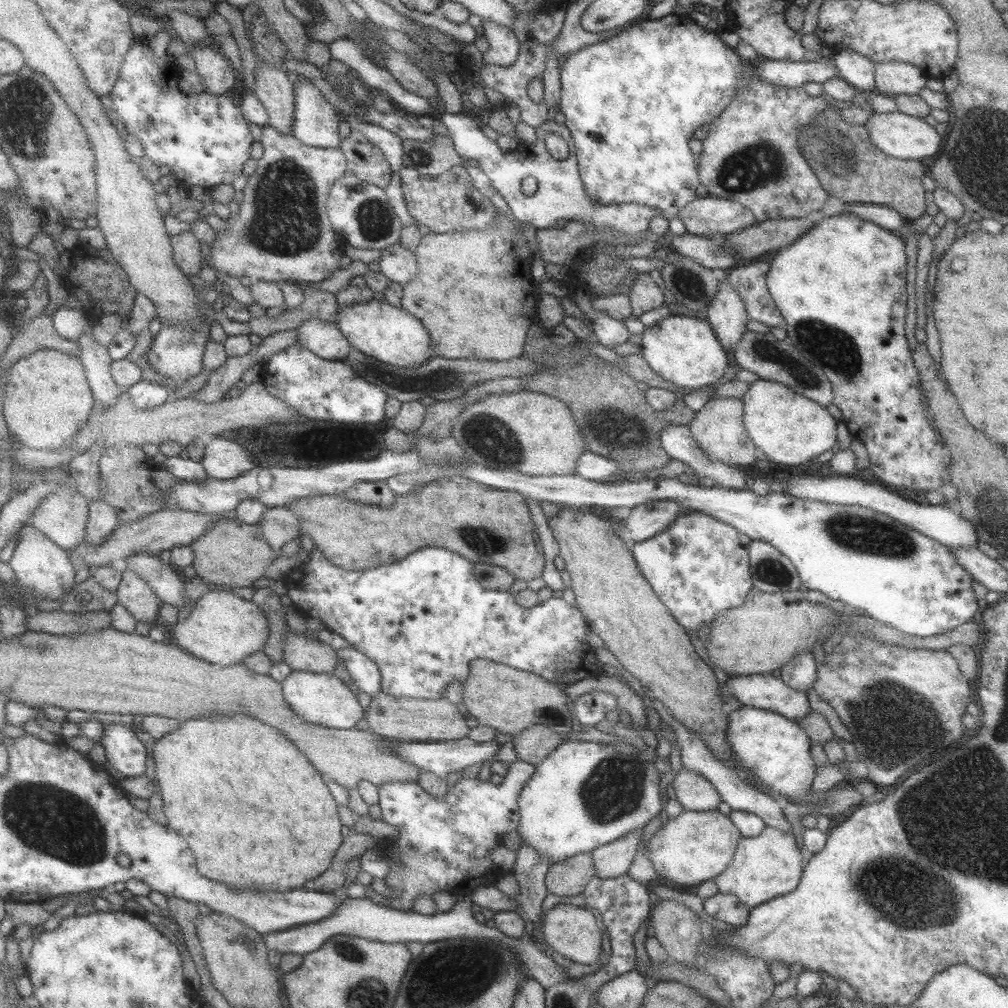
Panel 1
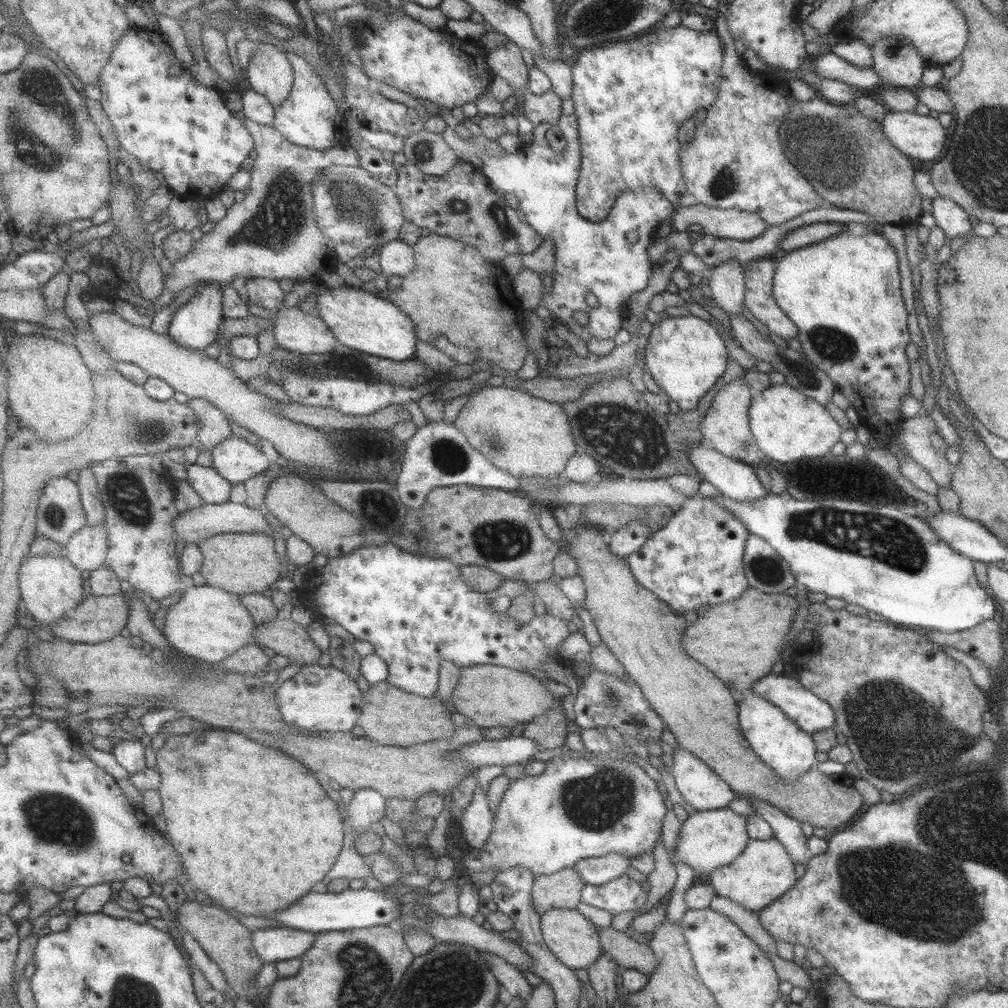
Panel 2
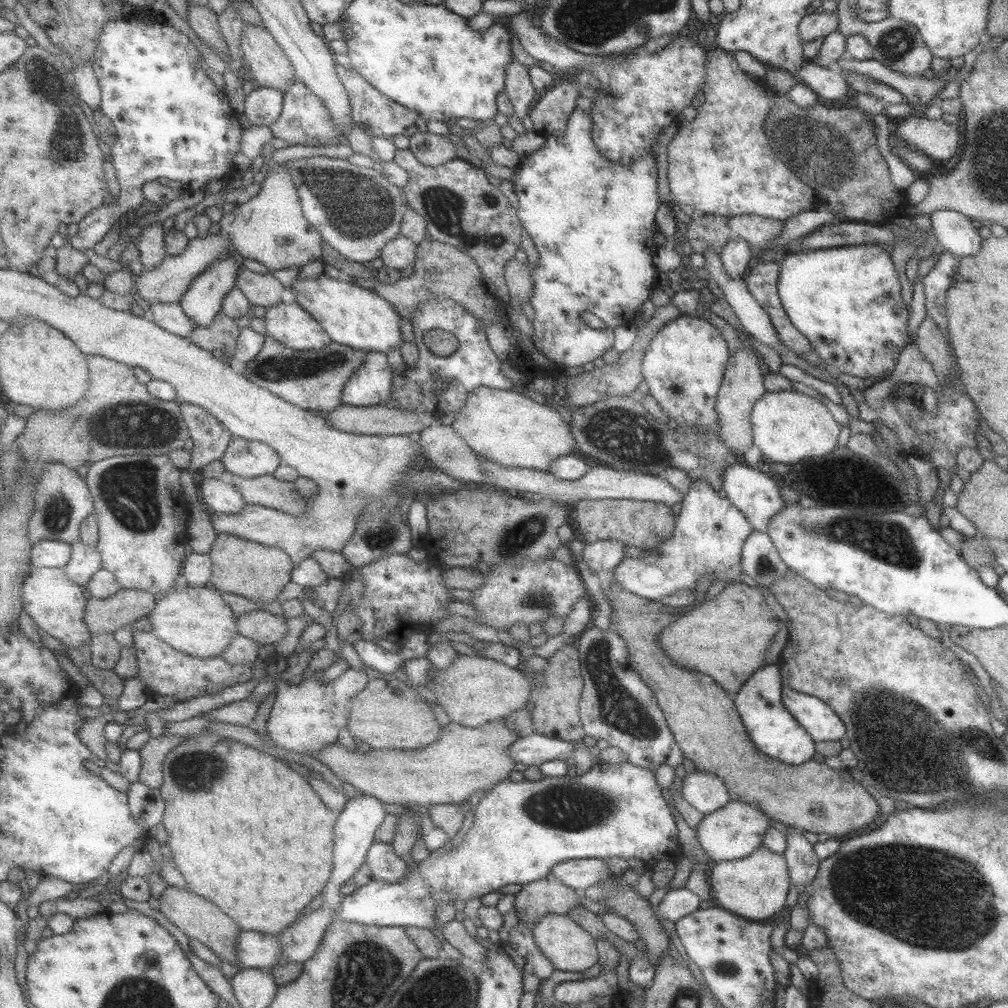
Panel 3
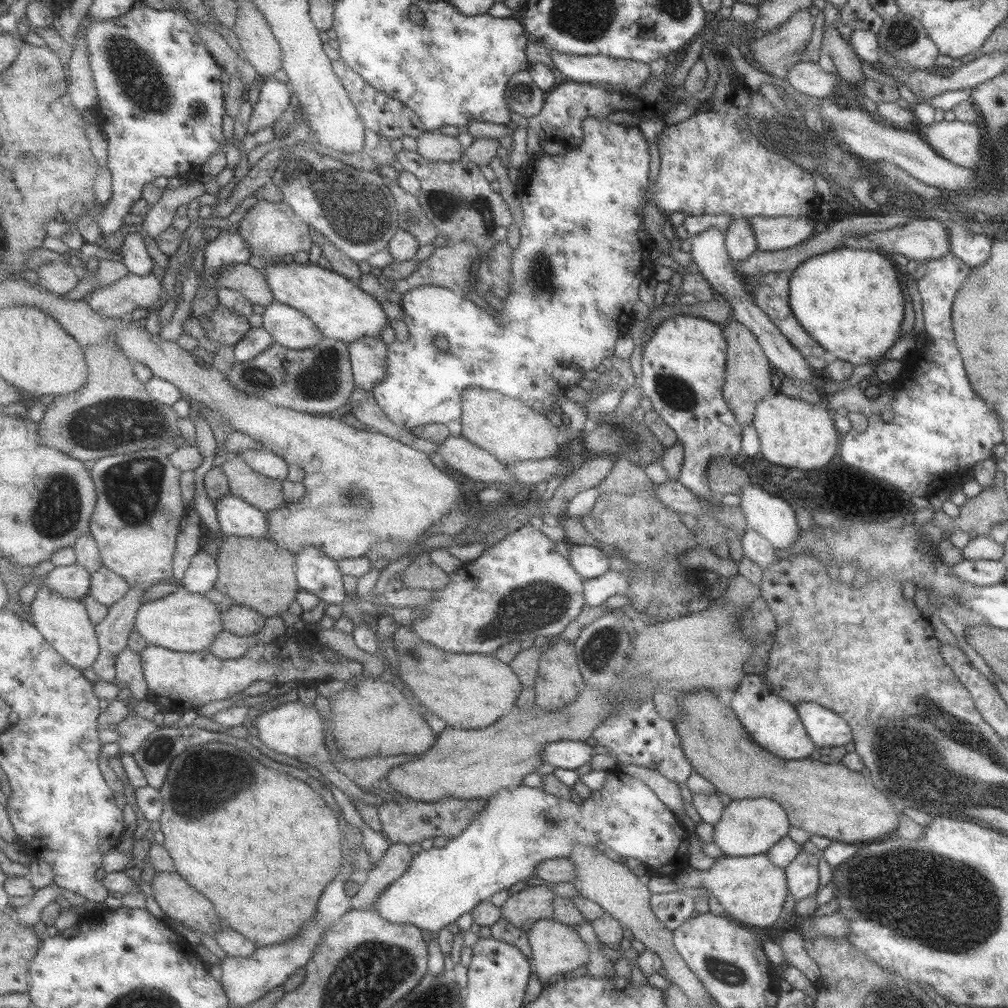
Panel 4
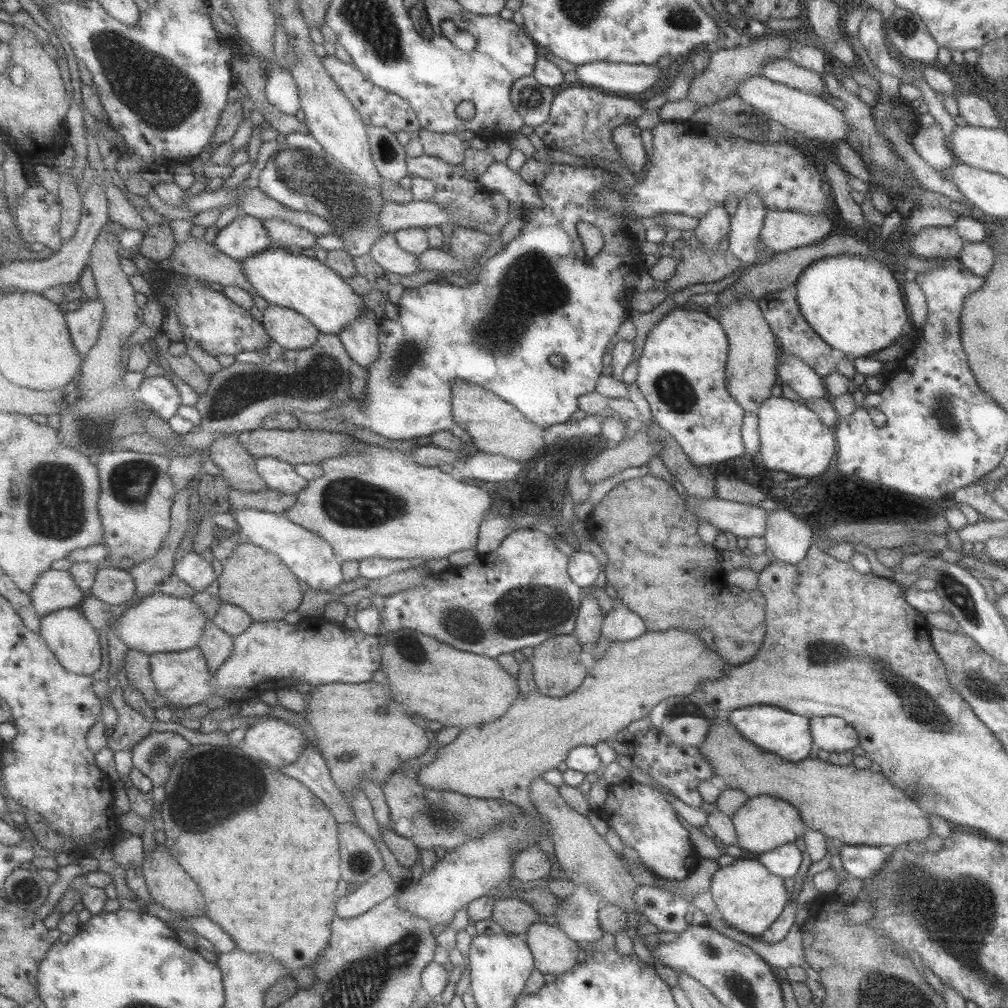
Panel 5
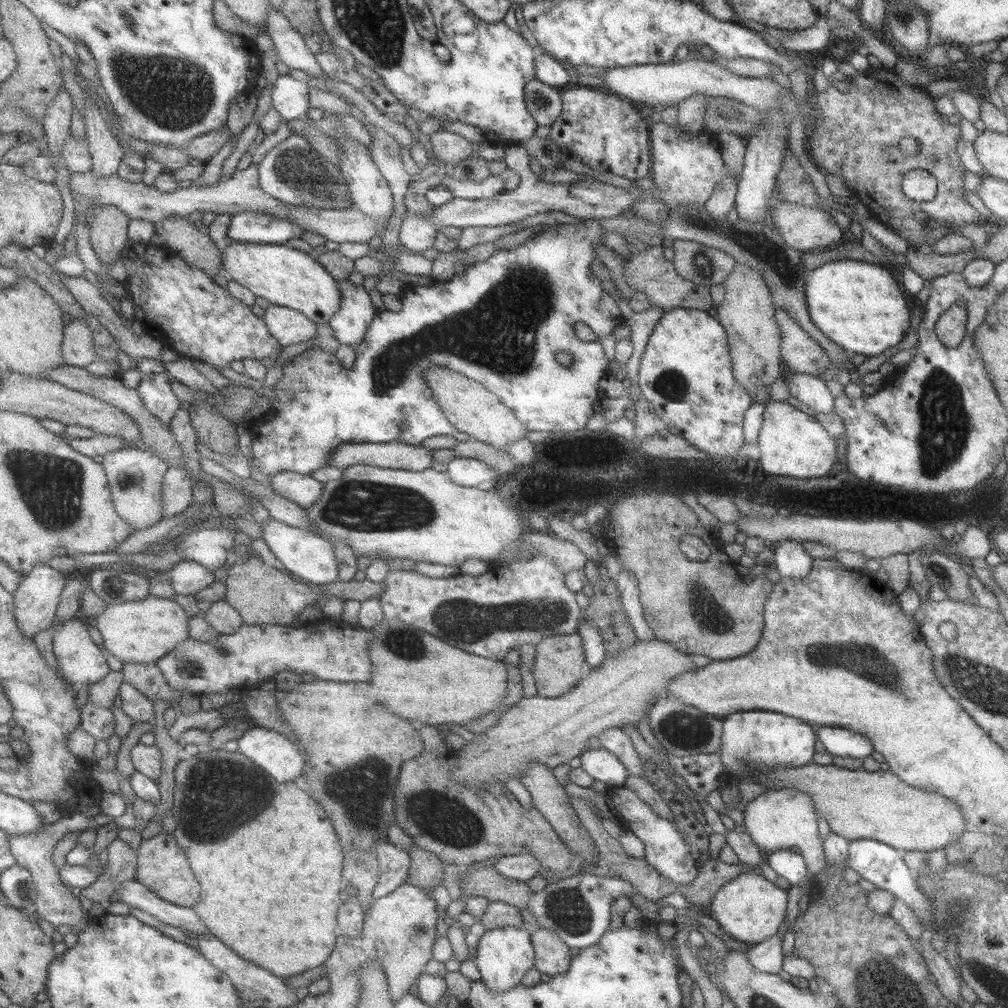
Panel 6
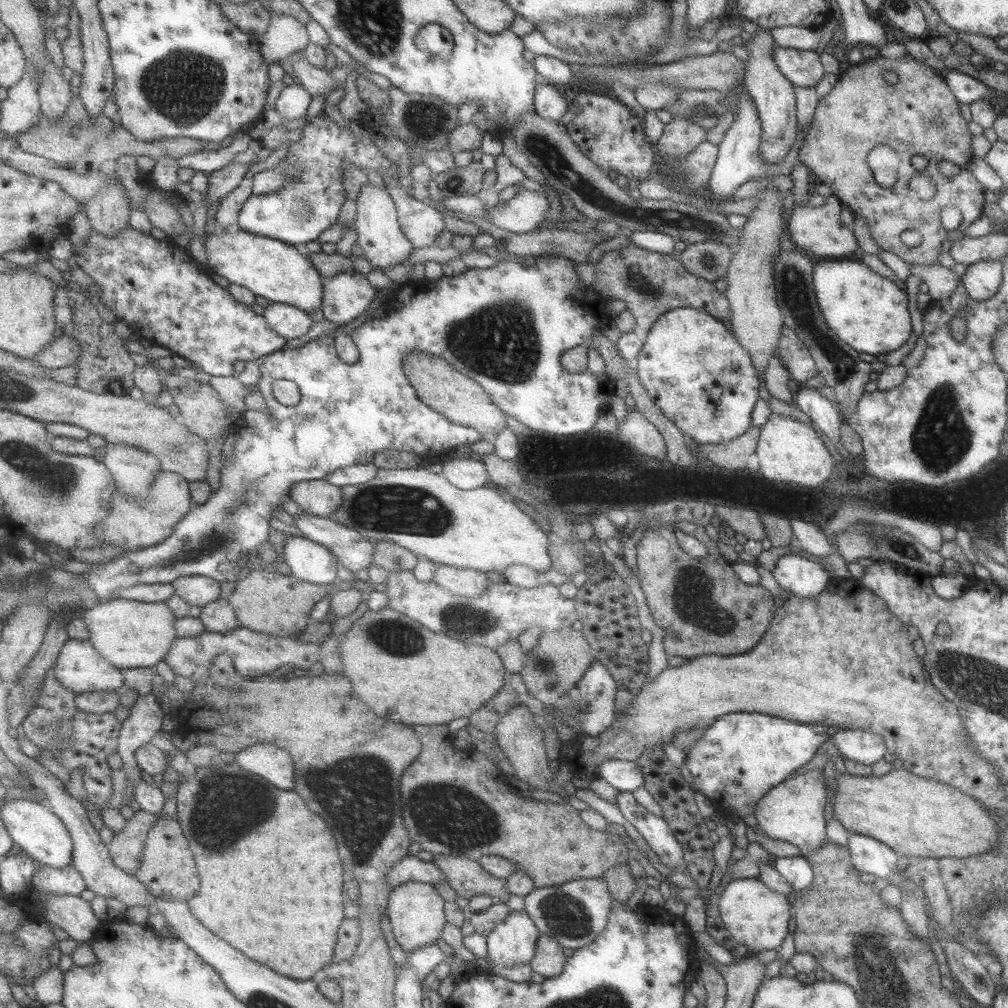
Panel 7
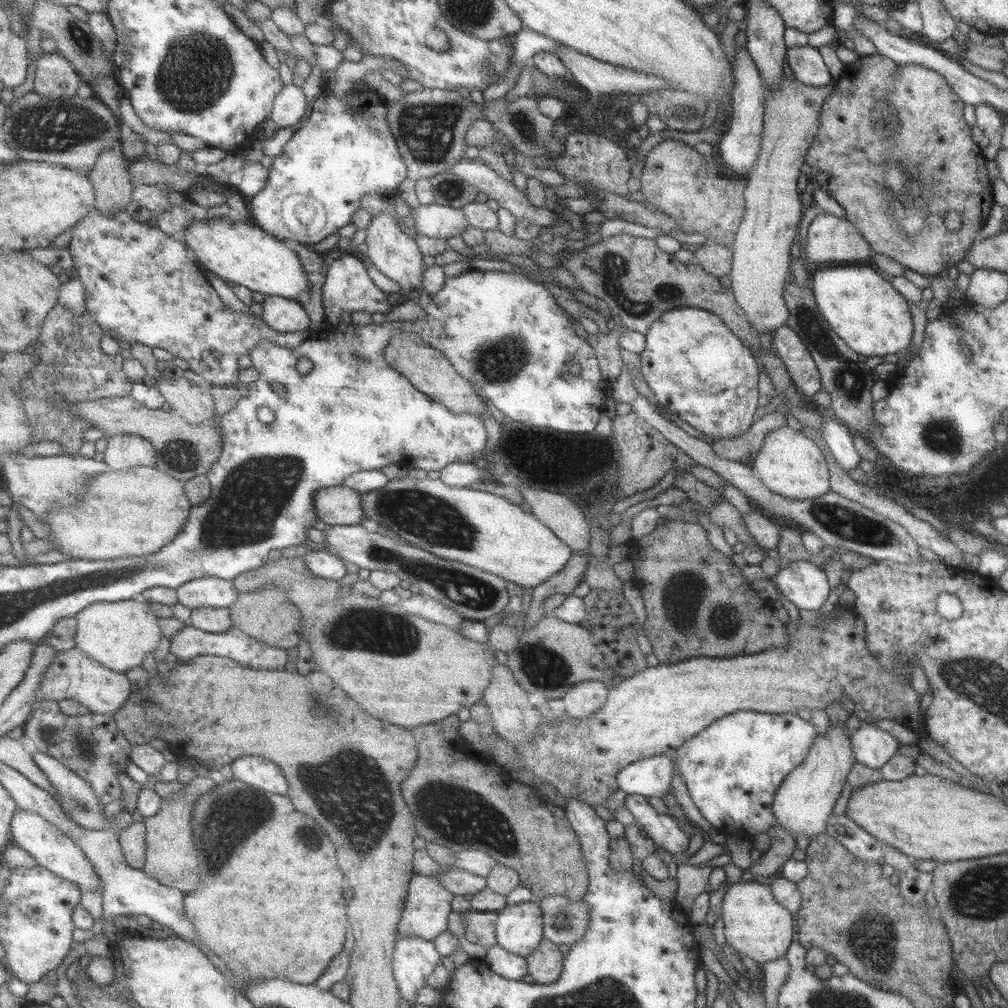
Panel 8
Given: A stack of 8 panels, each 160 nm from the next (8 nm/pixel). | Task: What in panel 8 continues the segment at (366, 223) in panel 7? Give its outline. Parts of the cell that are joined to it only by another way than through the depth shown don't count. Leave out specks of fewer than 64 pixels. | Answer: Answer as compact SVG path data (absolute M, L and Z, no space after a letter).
M383 211L372 216L370 225L366 229L365 251L362 254L367 256L377 268L381 269L381 272L401 284L401 294L416 302L422 290L420 286L421 273L425 270L421 262L422 254L417 249L415 236L404 229L404 226L389 211Z

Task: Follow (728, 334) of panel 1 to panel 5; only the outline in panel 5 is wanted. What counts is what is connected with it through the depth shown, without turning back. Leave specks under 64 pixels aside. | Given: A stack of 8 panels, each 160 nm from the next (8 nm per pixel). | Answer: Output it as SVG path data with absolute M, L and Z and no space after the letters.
M749 193L744 200L739 200L736 206L733 216L730 217L730 225L728 230L728 251L742 262L742 270L738 270L737 273L732 273L730 277L723 277L719 281L720 287L724 288L731 283L734 283L740 272L745 270L747 266L751 265L756 259L758 250L756 247L756 242L758 241L758 236L760 233L760 228L762 227L762 222L767 212L764 204L758 200L757 195Z

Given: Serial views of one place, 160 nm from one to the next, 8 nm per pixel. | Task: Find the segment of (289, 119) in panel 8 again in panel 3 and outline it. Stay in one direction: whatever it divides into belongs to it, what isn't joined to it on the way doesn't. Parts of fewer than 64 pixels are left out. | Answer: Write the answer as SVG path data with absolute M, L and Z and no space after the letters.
M259 87L245 97L245 113L253 125L271 126L283 113L285 92Z

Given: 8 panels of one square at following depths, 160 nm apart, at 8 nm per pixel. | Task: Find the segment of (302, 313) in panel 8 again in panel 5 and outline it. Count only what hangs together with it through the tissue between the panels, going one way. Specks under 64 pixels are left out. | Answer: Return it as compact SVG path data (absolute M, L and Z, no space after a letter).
M269 304L264 310L262 324L272 340L287 350L311 348L321 334L304 314L276 304Z

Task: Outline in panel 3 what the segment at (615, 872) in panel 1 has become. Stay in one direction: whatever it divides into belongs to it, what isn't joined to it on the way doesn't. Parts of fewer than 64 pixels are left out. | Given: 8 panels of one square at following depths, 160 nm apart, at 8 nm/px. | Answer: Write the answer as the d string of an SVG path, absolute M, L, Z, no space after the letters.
M576 858L558 862L550 873L579 893L610 874L607 862L600 858Z

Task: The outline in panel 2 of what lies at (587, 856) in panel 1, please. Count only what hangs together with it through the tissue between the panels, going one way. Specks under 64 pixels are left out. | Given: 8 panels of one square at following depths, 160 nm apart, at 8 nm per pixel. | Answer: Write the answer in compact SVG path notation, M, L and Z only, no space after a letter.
M573 867L553 874L535 875L531 889L532 905L539 914L556 908L575 909L583 887L584 882Z

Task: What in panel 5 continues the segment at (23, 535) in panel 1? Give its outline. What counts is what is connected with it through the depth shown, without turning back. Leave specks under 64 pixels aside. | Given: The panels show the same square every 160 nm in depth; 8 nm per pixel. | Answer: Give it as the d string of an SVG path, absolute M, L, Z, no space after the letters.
M61 608L42 616L40 633L57 654L61 665L73 674L93 675L103 664L103 648L99 642L99 633L85 613L78 608Z

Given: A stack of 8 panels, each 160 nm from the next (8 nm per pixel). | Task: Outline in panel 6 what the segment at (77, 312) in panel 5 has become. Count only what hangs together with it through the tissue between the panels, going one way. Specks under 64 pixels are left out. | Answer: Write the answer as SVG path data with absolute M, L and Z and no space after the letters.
M68 319L64 337L64 355L67 365L80 366L85 369L91 362L98 360L95 335L85 320Z

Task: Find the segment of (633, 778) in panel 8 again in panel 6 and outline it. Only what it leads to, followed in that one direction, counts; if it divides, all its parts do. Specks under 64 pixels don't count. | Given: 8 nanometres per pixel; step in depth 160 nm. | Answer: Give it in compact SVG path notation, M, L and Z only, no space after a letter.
M585 749L579 758L580 767L594 780L604 782L609 788L623 786L627 775L625 767L607 749Z

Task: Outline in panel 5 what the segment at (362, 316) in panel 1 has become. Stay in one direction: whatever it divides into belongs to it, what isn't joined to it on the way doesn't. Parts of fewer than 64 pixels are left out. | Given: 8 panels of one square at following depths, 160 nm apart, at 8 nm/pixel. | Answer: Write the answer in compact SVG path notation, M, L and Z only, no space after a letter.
M269 247L241 262L258 295L269 304L285 306L304 314L321 333L339 335L347 325L359 320L366 312L367 297L357 294L344 276L315 257Z

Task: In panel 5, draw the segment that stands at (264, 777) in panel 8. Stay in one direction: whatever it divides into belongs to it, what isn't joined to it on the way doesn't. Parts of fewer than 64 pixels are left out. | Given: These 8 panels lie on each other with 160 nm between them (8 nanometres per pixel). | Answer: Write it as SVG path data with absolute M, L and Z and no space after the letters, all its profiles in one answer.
M261 717L247 728L242 745L277 770L299 760L307 746L307 736L281 718Z

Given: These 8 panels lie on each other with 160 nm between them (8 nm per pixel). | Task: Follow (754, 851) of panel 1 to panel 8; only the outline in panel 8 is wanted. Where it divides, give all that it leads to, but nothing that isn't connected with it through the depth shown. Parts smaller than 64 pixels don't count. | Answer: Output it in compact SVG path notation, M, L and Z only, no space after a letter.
M751 880L730 883L722 896L720 912L724 938L732 946L733 953L747 955L759 965L783 957L794 938L794 917L773 898L767 885Z

